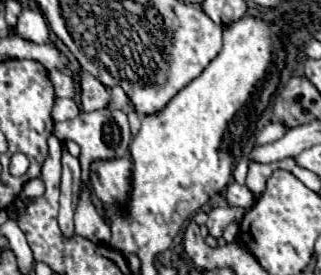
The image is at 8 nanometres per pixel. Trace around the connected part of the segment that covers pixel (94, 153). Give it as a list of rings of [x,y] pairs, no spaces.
[[[95,110],[95,112],[79,112],[77,118],[57,122],[53,134],[63,142],[63,140],[73,140],[81,148],[81,170],[83,170],[83,182],[89,180],[89,164],[93,160],[109,160],[109,158],[119,158],[127,156],[127,148],[131,142],[131,130],[125,112],[121,110]]]

